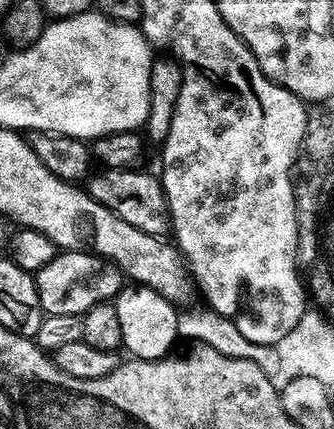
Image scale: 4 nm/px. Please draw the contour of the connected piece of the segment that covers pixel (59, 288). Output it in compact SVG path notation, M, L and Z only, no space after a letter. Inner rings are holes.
M61 251L34 275L38 298L49 316L74 314L81 317L90 306L111 301L126 284L124 273L111 260L90 252Z

